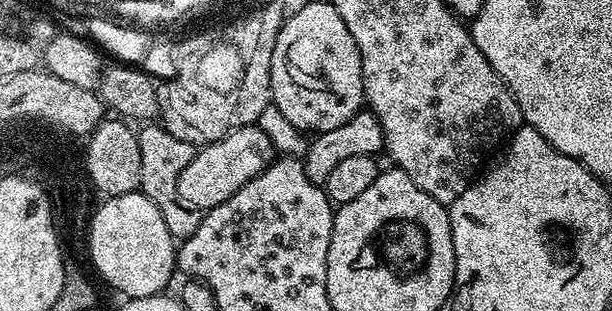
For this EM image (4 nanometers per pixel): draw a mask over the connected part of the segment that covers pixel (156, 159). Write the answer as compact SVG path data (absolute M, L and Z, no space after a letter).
M144 125L138 131L138 153L142 156L142 177L139 190L150 201L154 201L158 213L162 213L162 221L166 221L166 229L170 229L173 240L189 239L198 229L202 218L201 212L188 207L178 197L178 177L182 177L182 169L194 161L198 150L197 144L182 141L182 137L174 137L163 125Z

